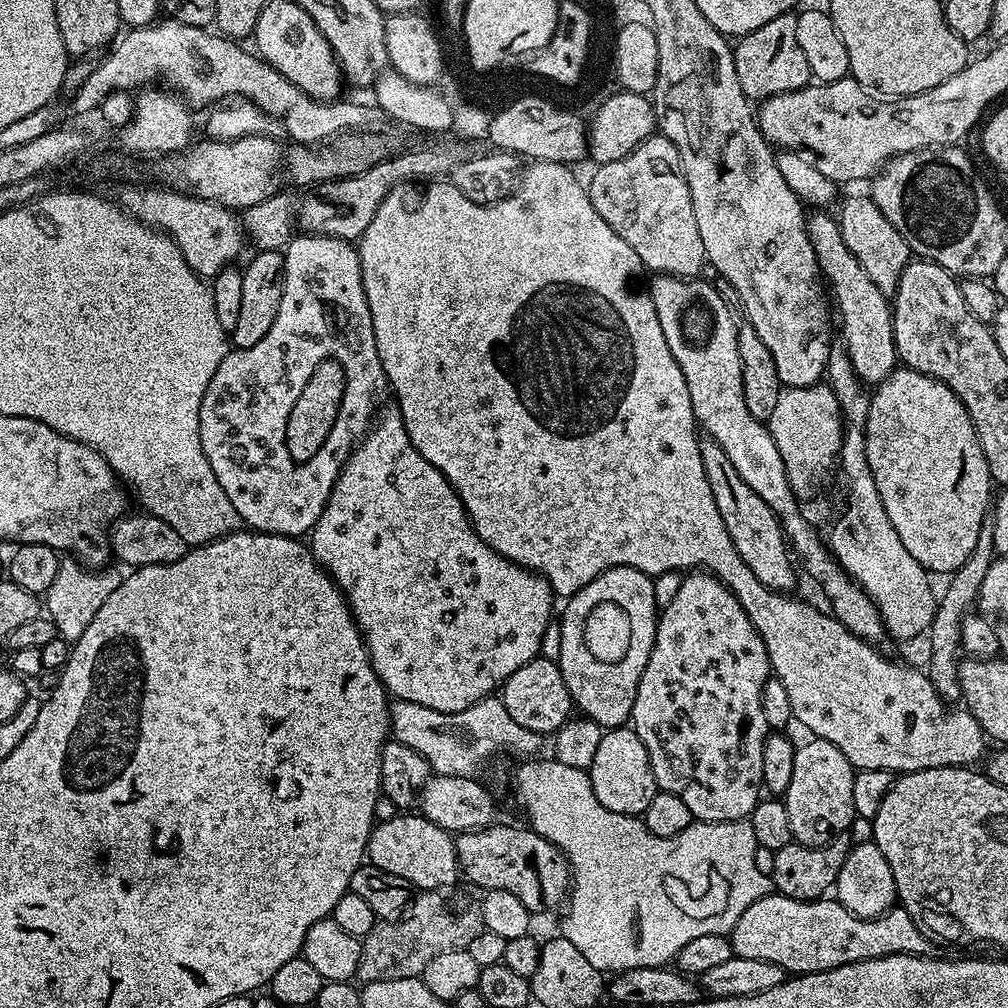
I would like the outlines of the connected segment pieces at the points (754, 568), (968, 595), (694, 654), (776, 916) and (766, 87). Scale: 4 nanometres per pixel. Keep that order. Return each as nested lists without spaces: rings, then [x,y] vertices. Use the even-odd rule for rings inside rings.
[[[701,439],[700,453],[702,466],[706,470],[706,482],[710,482],[710,494],[714,494],[714,503],[718,506],[718,514],[722,514],[722,522],[726,525],[726,534],[730,534],[734,550],[742,554],[742,562],[750,566],[754,578],[758,578],[762,586],[775,592],[791,593],[795,589],[792,587],[796,584],[797,565],[774,510],[770,510],[770,506],[766,506],[766,502],[762,502],[762,498],[758,498],[746,482],[742,482],[738,470],[734,470],[733,463],[718,442]]]
[[[993,515],[984,517],[982,530],[979,532],[978,545],[975,546],[970,559],[968,559],[958,571],[949,577],[949,584],[937,601],[935,617],[928,631],[930,638],[930,656],[926,671],[931,678],[931,684],[945,702],[945,705],[957,705],[962,699],[960,686],[959,661],[961,653],[961,622],[966,613],[969,613],[979,599],[982,579],[986,576],[986,571],[996,559],[994,548],[994,528],[997,520]]]
[[[692,570],[684,576],[682,586],[678,586],[678,594],[664,608],[659,609],[656,622],[656,637],[650,650],[650,658],[646,662],[646,670],[642,670],[642,678],[638,682],[638,694],[634,698],[630,727],[642,738],[642,746],[646,746],[650,758],[650,770],[654,770],[656,787],[661,792],[678,794],[693,818],[700,822],[717,824],[727,820],[747,820],[754,806],[762,799],[762,750],[764,738],[770,729],[766,722],[766,714],[762,714],[762,690],[770,679],[772,667],[766,654],[766,646],[754,630],[754,622],[742,610],[736,595],[716,576],[703,570]]]
[[[769,894],[758,898],[754,906],[746,906],[734,922],[730,933],[732,954],[738,958],[758,958],[761,962],[774,962],[774,966],[782,966],[785,973],[803,974],[805,972],[829,972],[838,966],[846,966],[850,962],[882,958],[890,954],[925,955],[929,951],[930,942],[914,926],[914,918],[899,906],[891,907],[883,916],[868,919],[856,917],[839,903],[836,898],[819,900],[795,900],[789,896]]]
[[[795,11],[782,14],[766,26],[758,26],[750,34],[739,37],[734,44],[738,82],[749,100],[759,102],[774,94],[786,94],[799,88],[807,88],[812,80],[812,71],[798,47],[798,22]]]

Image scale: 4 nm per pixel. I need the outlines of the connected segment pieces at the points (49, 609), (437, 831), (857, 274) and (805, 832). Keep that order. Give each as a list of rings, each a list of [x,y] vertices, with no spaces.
[[[75,558],[61,559],[58,575],[42,600],[46,615],[54,622],[59,639],[74,642],[82,638],[82,634],[86,634],[86,626],[94,622],[94,614],[102,610],[106,598],[118,590],[121,579],[121,573],[116,573],[112,566],[100,566],[93,570]]]
[[[397,814],[390,818],[390,822],[379,822],[373,827],[368,839],[367,859],[378,866],[378,870],[406,878],[406,882],[410,882],[416,890],[455,885],[461,871],[453,833],[430,822],[423,814],[408,815],[412,814]]]
[[[816,210],[807,217],[808,237],[814,246],[821,277],[830,289],[835,311],[836,308],[840,311],[838,332],[839,335],[841,332],[845,336],[842,343],[848,349],[849,356],[852,357],[856,375],[865,385],[875,386],[882,383],[898,364],[896,340],[892,336],[893,305],[886,294],[878,290],[874,282],[870,282],[858,258],[854,258],[854,254],[850,254],[850,250],[846,247],[846,242],[842,242],[837,217],[827,216],[828,214],[827,211]]]
[[[808,738],[808,741],[797,747],[794,754],[794,770],[790,774],[790,786],[783,794],[786,814],[790,814],[790,830],[793,841],[797,844],[825,844],[833,836],[849,831],[852,820],[857,819],[854,806],[854,780],[857,769],[852,767],[846,754],[825,740]]]

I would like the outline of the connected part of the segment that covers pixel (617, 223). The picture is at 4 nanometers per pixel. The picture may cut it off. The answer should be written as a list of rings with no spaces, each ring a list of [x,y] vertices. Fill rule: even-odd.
[[[653,134],[644,140],[626,158],[618,162],[606,162],[595,169],[592,181],[587,181],[588,196],[594,202],[594,210],[602,214],[606,226],[630,245],[630,250],[638,254],[645,269],[663,270],[685,278],[696,278],[701,275],[700,267],[705,267],[704,247],[698,234],[698,222],[694,222],[692,201],[686,198],[684,171],[680,165],[680,155],[674,146],[662,135]]]

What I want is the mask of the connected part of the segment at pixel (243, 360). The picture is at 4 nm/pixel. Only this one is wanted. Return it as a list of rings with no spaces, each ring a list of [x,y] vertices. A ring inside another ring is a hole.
[[[296,234],[289,240],[283,249],[282,303],[278,305],[278,315],[275,316],[270,330],[266,330],[266,338],[254,342],[254,346],[249,348],[233,347],[228,351],[218,370],[214,370],[214,378],[210,378],[210,386],[206,386],[206,394],[202,394],[202,406],[198,410],[198,434],[202,438],[202,450],[210,462],[210,470],[214,470],[214,478],[218,478],[222,490],[226,490],[226,498],[230,498],[234,510],[238,510],[241,525],[247,526],[253,532],[269,532],[297,538],[307,537],[311,533],[318,518],[322,518],[322,510],[326,510],[326,502],[340,469],[358,444],[346,438],[346,424],[354,416],[346,414],[348,406],[354,404],[360,420],[358,424],[367,433],[377,407],[376,392],[383,388],[385,391],[386,388],[384,372],[378,358],[378,346],[374,342],[374,322],[370,322],[370,306],[362,290],[360,253],[339,235],[322,235]],[[325,360],[327,364],[336,364],[342,376],[348,376],[348,386],[354,386],[348,390],[348,398],[356,394],[360,396],[360,402],[356,404],[352,400],[346,400],[344,412],[336,416],[334,424],[324,434],[326,444],[320,446],[320,454],[312,452],[298,458],[292,454],[288,444],[288,428],[294,412],[294,402],[302,396],[302,390],[308,386],[314,374],[321,373]]]

